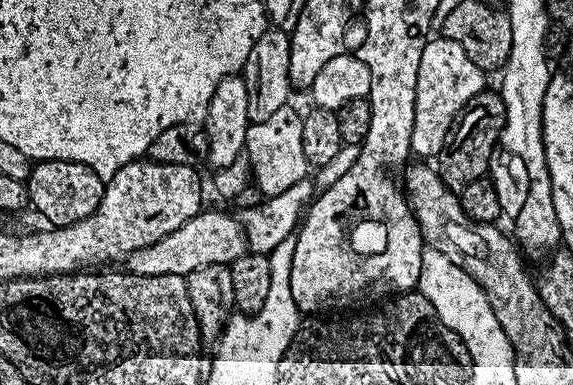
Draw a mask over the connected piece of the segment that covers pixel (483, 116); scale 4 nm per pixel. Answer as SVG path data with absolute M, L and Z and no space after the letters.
M486 90L475 94L475 98L471 98L463 106L463 110L459 110L459 114L451 122L449 133L445 135L443 146L437 151L435 157L435 167L439 178L455 193L461 193L463 186L469 185L470 182L482 179L488 173L489 163L491 162L491 154L499 147L501 139L501 131L505 125L505 107L503 106L503 98L500 91Z

